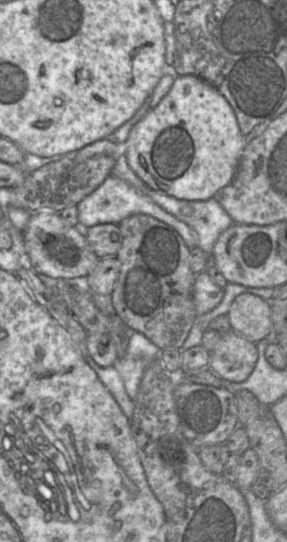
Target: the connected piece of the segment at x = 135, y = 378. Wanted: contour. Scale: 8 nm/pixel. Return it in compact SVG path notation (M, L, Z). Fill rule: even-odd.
M130 332L125 354L118 357L113 367L119 372L127 394L136 398L140 381L147 366L157 358L161 349L152 343L144 334Z

